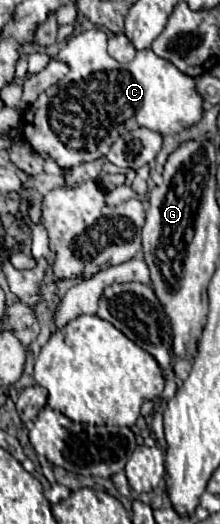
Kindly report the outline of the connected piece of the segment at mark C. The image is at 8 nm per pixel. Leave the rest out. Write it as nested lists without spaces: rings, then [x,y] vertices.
[[[98,27],[70,37],[54,57],[56,61],[66,63],[70,71],[54,87],[42,91],[36,103],[30,105],[22,115],[24,117],[24,121],[20,121],[22,139],[30,143],[34,151],[46,151],[46,155],[50,155],[60,167],[74,167],[78,163],[104,157],[114,141],[112,135],[116,135],[118,125],[128,125],[130,119],[134,119],[140,127],[158,131],[160,135],[176,135],[178,131],[198,123],[202,117],[204,101],[196,93],[192,77],[178,71],[168,59],[154,55],[152,49],[138,51],[128,65],[122,65],[108,55],[106,43],[108,37]]]

